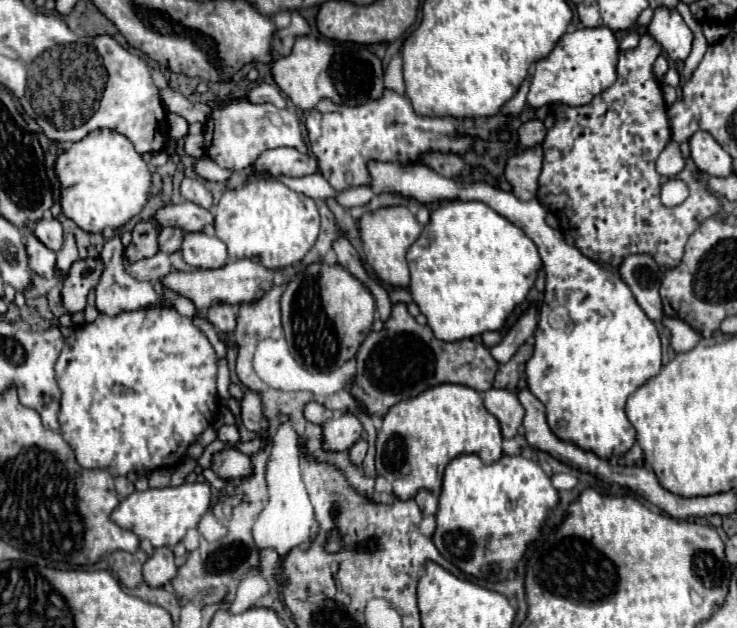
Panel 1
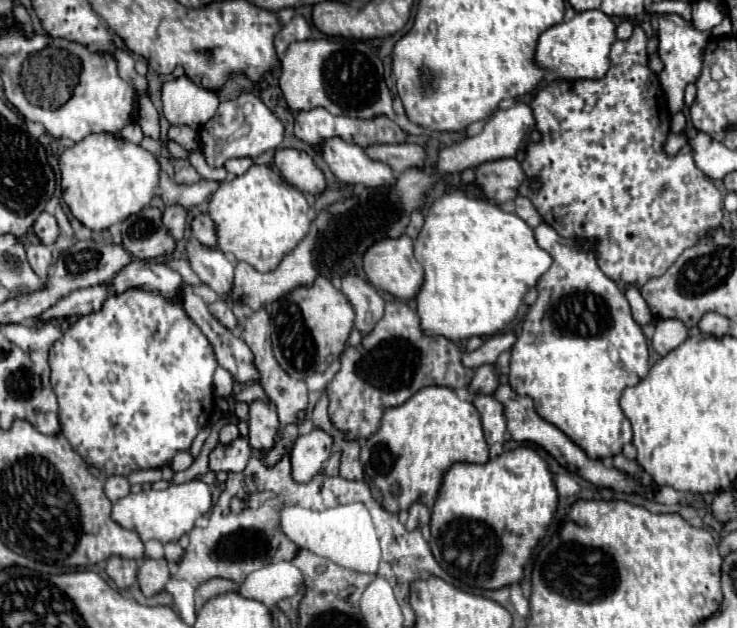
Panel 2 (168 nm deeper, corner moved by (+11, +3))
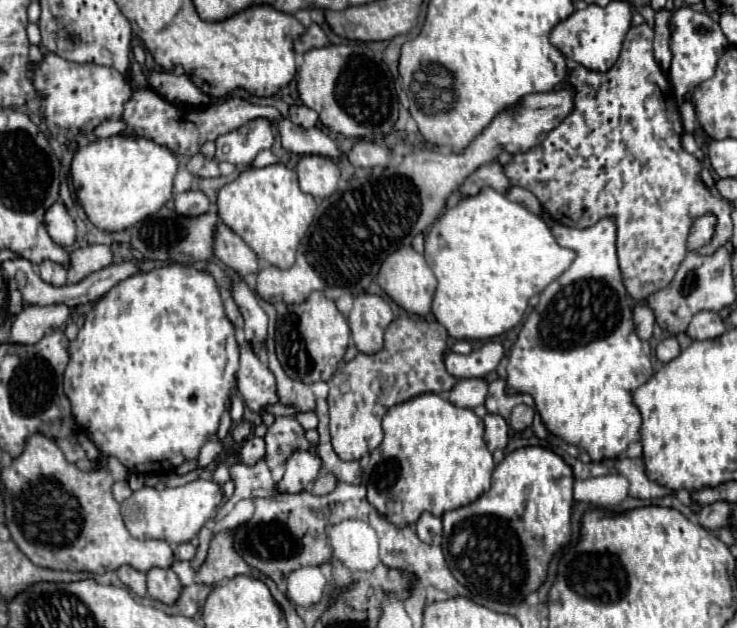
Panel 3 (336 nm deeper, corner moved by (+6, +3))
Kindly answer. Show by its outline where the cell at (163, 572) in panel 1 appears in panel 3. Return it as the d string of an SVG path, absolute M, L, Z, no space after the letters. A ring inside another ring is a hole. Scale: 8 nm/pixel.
M154 567L146 573L148 579L148 595L162 603L174 603L182 591L182 585L172 569Z

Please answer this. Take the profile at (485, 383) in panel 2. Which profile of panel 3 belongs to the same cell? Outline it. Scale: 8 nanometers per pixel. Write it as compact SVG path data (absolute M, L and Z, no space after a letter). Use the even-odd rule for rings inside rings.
M462 379L458 381L458 385L450 391L450 401L454 401L454 405L466 405L470 409L484 405L488 395L488 381L486 379Z

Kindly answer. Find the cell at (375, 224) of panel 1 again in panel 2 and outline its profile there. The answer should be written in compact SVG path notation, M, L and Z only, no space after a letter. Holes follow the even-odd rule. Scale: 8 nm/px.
M405 235L399 239L383 239L383 241L375 243L363 255L363 269L367 273L369 283L375 289L387 291L399 299L415 299L423 285L423 267L413 255L413 239L405 237Z

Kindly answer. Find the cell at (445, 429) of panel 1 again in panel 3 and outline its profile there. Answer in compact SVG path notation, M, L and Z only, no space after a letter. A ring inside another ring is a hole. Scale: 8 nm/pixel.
M438 393L418 395L402 405L394 405L382 419L384 441L370 453L370 461L364 467L364 479L368 487L368 501L382 513L392 525L404 527L416 523L422 511L442 515L444 511L472 503L478 495L490 489L490 475L494 469L492 453L484 443L484 423L468 407L456 407Z

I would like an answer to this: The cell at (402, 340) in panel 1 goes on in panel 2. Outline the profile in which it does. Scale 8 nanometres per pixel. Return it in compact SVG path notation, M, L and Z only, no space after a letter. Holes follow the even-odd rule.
M393 301L385 305L385 315L379 319L375 329L363 337L361 345L347 349L341 357L341 369L335 373L331 385L327 387L329 397L329 419L333 427L343 431L349 441L369 439L381 425L383 411L389 407L403 405L419 389L429 385L445 385L449 389L461 389L471 383L473 369L463 367L461 351L445 337L429 337L419 325L419 315L403 301Z

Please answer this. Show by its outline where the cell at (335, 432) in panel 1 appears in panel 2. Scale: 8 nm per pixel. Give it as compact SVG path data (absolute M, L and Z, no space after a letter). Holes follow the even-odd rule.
M313 429L309 435L299 435L291 447L291 469L297 483L311 481L329 459L333 449L333 439L321 431Z

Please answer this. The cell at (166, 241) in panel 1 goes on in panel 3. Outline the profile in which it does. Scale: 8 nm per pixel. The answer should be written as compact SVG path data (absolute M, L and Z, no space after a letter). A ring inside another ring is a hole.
M184 191L176 197L176 213L184 217L198 217L208 211L208 199L202 191Z

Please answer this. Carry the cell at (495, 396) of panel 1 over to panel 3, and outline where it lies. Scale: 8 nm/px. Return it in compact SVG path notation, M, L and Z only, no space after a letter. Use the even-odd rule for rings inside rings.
M488 413L484 417L484 427L486 427L484 441L490 451L504 449L508 445L508 423L502 417Z

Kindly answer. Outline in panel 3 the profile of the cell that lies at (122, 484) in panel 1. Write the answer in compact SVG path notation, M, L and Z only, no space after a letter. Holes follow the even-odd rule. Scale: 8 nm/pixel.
M116 481L116 483L112 485L112 493L114 493L114 499L116 499L118 503L122 503L124 499L128 499L128 497L132 495L132 491L130 491L130 487L128 487L126 481Z

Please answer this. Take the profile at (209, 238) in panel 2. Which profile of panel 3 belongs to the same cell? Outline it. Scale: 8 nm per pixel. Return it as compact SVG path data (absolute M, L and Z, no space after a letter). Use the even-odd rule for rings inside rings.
M218 223L214 229L214 255L228 269L232 269L242 277L258 271L256 253L224 223Z

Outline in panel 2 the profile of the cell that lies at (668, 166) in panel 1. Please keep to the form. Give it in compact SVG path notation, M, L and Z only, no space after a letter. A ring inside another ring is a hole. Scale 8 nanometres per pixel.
M671 133L669 135L669 139L667 139L667 143L665 143L665 151L669 153L669 155L675 155L683 145L687 145L687 135L685 133Z

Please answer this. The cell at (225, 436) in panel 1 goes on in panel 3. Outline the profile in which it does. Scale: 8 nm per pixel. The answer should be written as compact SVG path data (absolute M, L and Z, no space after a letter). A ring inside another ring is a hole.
M240 421L240 423L232 425L232 431L230 431L230 435L232 435L234 443L242 443L242 441L246 441L246 439L252 435L250 423L246 423L246 421Z

